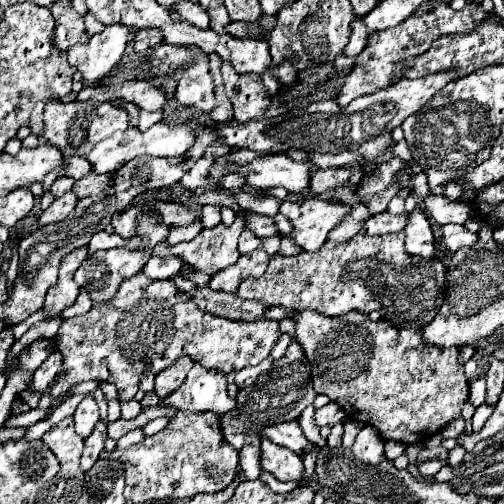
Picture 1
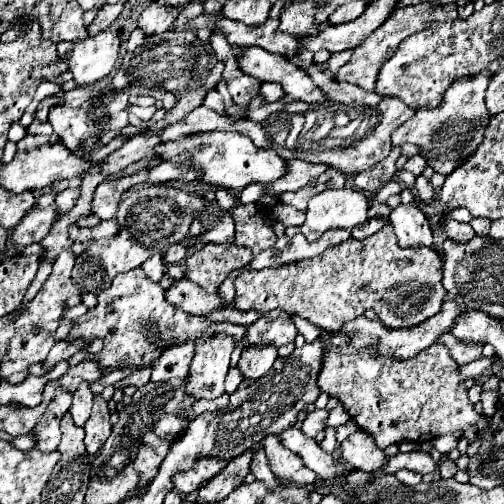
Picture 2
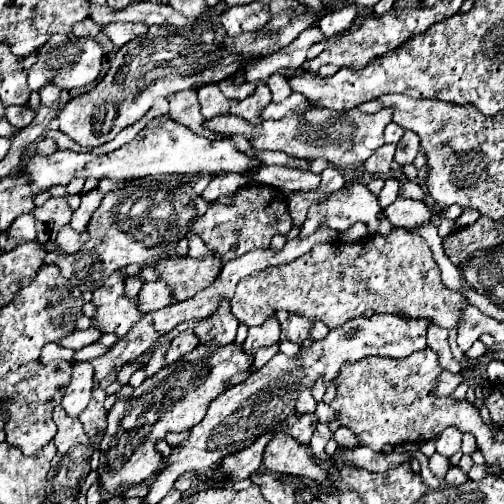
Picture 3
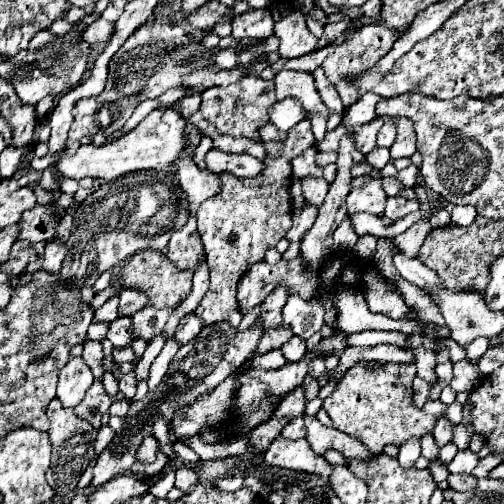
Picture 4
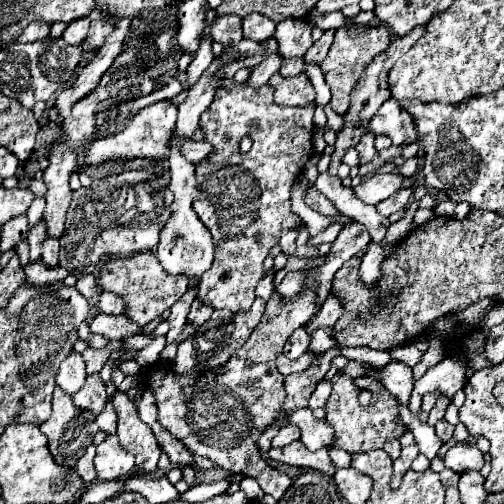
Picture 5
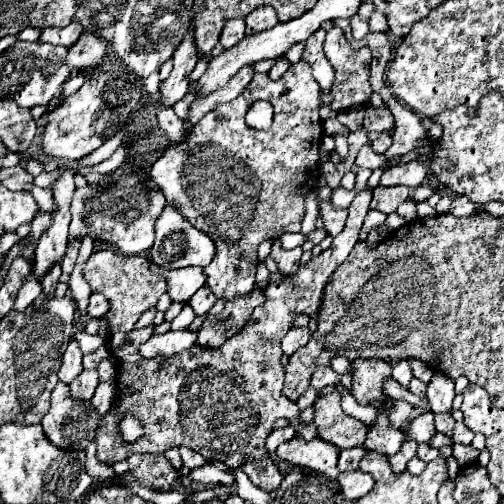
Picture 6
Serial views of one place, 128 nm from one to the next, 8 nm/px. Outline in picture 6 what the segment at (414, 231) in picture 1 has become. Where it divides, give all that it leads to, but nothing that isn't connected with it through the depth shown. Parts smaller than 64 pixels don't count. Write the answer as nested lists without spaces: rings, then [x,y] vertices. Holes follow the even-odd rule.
[[[396,186],[396,188],[374,188],[374,198],[370,208],[372,210],[380,210],[384,214],[396,212],[396,208],[410,196],[410,188],[406,186]]]

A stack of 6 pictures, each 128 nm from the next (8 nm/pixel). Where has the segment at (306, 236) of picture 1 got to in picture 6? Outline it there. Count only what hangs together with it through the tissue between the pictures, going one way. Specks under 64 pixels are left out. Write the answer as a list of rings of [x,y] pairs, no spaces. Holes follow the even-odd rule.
[[[420,160],[410,162],[406,166],[392,166],[388,168],[382,178],[380,186],[408,186],[408,188],[418,188],[426,178],[426,170]]]

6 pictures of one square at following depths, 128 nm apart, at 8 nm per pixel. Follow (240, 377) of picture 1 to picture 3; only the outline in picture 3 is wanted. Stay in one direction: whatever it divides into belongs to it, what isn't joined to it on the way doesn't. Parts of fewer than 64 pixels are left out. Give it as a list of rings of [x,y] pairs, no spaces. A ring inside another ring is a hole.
[[[270,316],[260,328],[248,330],[248,338],[242,344],[242,350],[248,354],[256,354],[260,348],[268,348],[276,344],[278,338],[280,338],[280,324],[276,324],[276,320],[272,320]]]

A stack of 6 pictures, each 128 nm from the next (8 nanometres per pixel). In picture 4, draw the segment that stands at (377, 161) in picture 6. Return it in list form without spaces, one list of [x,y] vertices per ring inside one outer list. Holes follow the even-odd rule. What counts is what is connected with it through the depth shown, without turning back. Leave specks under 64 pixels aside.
[[[376,118],[376,120],[362,124],[362,126],[356,126],[356,128],[352,128],[352,132],[348,132],[352,136],[358,152],[368,154],[372,148],[376,148],[376,134],[382,128],[382,124],[384,124],[384,120]]]

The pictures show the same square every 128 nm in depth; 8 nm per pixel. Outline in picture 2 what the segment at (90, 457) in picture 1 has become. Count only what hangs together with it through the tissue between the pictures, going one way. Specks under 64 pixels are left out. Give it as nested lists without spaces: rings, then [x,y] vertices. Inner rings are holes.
[[[96,396],[94,398],[94,408],[92,408],[92,416],[88,418],[86,426],[86,454],[88,456],[94,456],[102,444],[106,442],[106,438],[110,436],[112,432],[112,426],[110,426],[110,412],[108,412],[108,404],[102,400],[102,396]]]

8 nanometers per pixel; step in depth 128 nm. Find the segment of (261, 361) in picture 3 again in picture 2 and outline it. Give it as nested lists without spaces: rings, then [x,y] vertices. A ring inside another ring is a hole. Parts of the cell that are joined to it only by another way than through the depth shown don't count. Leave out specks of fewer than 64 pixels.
[[[237,367],[230,368],[225,380],[225,391],[229,395],[233,393],[242,381],[242,375]]]

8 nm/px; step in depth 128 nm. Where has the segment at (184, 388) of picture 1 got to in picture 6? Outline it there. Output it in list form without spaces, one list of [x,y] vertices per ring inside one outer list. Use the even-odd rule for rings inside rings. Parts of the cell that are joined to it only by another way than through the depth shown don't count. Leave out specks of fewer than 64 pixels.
[[[304,60],[292,64],[276,82],[270,80],[268,74],[256,74],[252,84],[236,100],[216,106],[192,128],[188,136],[188,148],[170,146],[152,166],[152,180],[160,186],[166,200],[176,204],[188,222],[208,234],[216,244],[216,256],[212,264],[204,268],[206,286],[216,298],[228,302],[236,296],[250,294],[256,284],[254,268],[258,264],[258,244],[264,240],[276,240],[286,232],[300,232],[308,190],[314,190],[320,174],[318,152],[322,140],[322,122],[318,110],[320,86]],[[256,100],[268,100],[274,106],[274,124],[268,132],[258,132],[244,124],[244,116]]]

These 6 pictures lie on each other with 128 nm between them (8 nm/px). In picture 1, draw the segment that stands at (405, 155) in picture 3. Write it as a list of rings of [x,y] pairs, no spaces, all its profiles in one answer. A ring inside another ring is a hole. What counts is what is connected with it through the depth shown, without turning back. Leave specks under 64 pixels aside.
[[[424,172],[414,174],[413,193],[419,197],[420,202],[426,200],[426,196],[428,196],[428,182],[426,182],[426,174]]]

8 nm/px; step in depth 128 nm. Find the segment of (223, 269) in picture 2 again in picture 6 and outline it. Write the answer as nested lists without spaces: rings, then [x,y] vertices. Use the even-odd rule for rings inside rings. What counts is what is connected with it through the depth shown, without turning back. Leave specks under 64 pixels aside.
[[[366,188],[358,192],[348,208],[350,214],[346,226],[334,238],[332,246],[310,264],[302,264],[286,282],[270,282],[264,290],[266,302],[256,308],[252,320],[244,326],[244,332],[228,340],[224,348],[216,348],[216,352],[204,352],[204,348],[192,346],[168,358],[142,358],[136,346],[126,344],[126,336],[140,318],[140,272],[150,272],[150,260],[146,256],[124,256],[108,250],[92,254],[84,266],[84,278],[92,292],[100,292],[110,300],[110,312],[106,316],[110,320],[108,344],[114,348],[112,354],[118,360],[118,400],[116,406],[104,414],[104,424],[96,434],[98,458],[104,464],[112,464],[126,460],[132,452],[164,454],[168,448],[186,446],[200,452],[204,458],[220,460],[230,468],[246,472],[252,484],[266,492],[278,490],[284,476],[274,466],[266,450],[266,438],[274,422],[278,418],[286,418],[300,438],[308,442],[318,438],[316,424],[304,426],[300,422],[300,408],[282,393],[286,370],[280,362],[280,340],[294,326],[298,314],[314,316],[318,312],[328,278],[358,242],[358,232],[370,210],[370,200],[372,190]],[[124,412],[132,412],[144,424],[146,434],[136,444],[120,444],[118,422]]]

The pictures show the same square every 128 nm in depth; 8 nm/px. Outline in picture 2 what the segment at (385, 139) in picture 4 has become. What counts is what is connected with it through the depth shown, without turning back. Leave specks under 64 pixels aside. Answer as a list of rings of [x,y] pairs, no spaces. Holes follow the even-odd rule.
[[[480,72],[476,76],[464,76],[452,82],[452,86],[444,92],[440,106],[418,108],[418,114],[392,134],[392,144],[394,146],[402,146],[406,142],[416,144],[420,148],[420,156],[428,160],[428,166],[434,172],[448,176],[448,172],[462,166],[470,156],[474,156],[482,142],[484,128],[492,118],[484,104],[484,94],[488,90],[488,82],[492,76],[494,76],[492,72]]]

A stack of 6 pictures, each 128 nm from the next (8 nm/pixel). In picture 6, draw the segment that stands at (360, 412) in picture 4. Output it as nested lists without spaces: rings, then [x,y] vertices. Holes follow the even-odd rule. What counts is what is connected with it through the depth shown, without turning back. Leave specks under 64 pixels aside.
[[[338,390],[316,400],[314,424],[318,426],[318,436],[340,450],[364,446],[370,426],[348,416],[342,410],[340,402],[342,402],[342,394]]]

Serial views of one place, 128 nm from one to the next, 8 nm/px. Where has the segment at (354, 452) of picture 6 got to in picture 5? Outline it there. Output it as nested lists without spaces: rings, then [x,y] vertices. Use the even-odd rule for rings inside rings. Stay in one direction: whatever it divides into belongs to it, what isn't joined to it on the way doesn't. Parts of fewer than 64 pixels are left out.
[[[330,450],[330,458],[336,464],[336,468],[348,468],[350,466],[350,454],[346,450]]]

